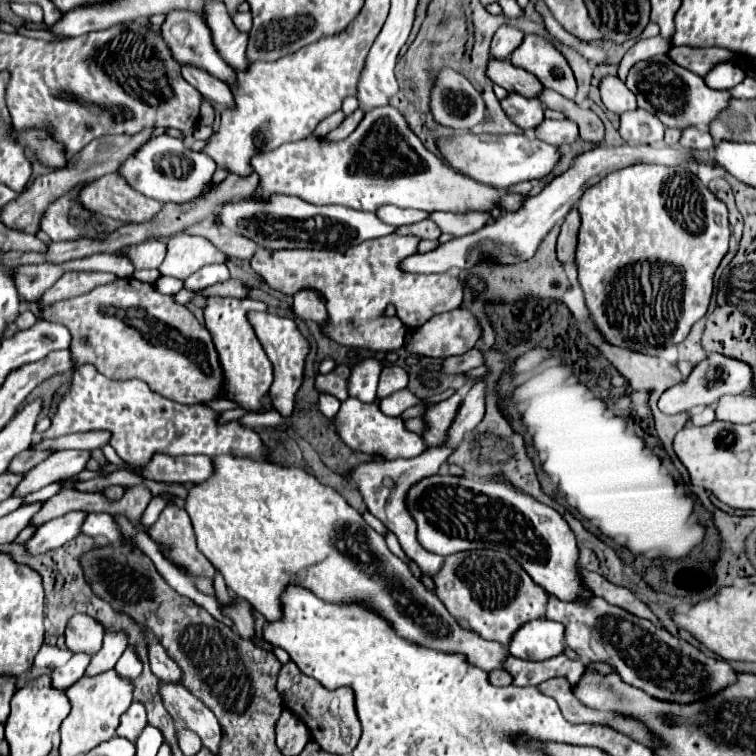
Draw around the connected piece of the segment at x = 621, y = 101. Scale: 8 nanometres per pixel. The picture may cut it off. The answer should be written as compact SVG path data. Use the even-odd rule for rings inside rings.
M616 74L602 76L598 88L600 88L600 98L610 112L622 114L624 110L636 108L636 96L632 94L632 90L628 90L626 82L622 82Z

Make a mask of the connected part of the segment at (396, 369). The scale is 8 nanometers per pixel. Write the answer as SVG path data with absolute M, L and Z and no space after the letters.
M386 366L380 374L380 384L378 384L378 396L386 398L396 390L406 388L408 384L408 370L402 366Z

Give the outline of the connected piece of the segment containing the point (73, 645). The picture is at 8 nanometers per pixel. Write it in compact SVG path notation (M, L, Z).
M74 614L66 626L66 646L72 652L96 654L102 646L104 626L88 614Z

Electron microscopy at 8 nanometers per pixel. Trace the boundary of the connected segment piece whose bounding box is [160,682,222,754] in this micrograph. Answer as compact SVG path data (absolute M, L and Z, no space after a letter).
M164 684L160 686L164 706L174 718L178 728L188 728L200 736L202 744L212 752L220 752L222 726L208 706L204 706L196 696L192 696L182 684Z

